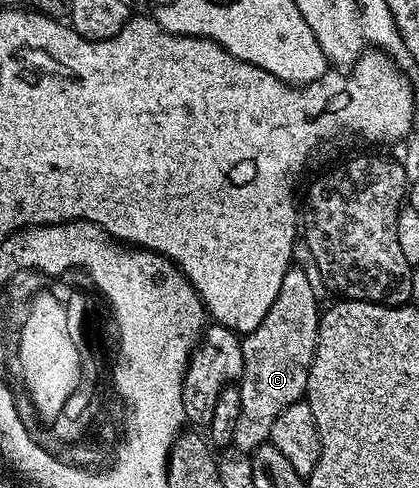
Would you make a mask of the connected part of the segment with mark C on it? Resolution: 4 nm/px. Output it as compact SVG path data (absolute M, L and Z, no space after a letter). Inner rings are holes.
M297 268L289 269L279 284L275 304L251 333L241 338L243 372L239 379L241 403L239 421L232 445L238 450L252 452L269 442L271 424L283 408L302 401L307 388L307 376L317 347L317 290L313 282Z

